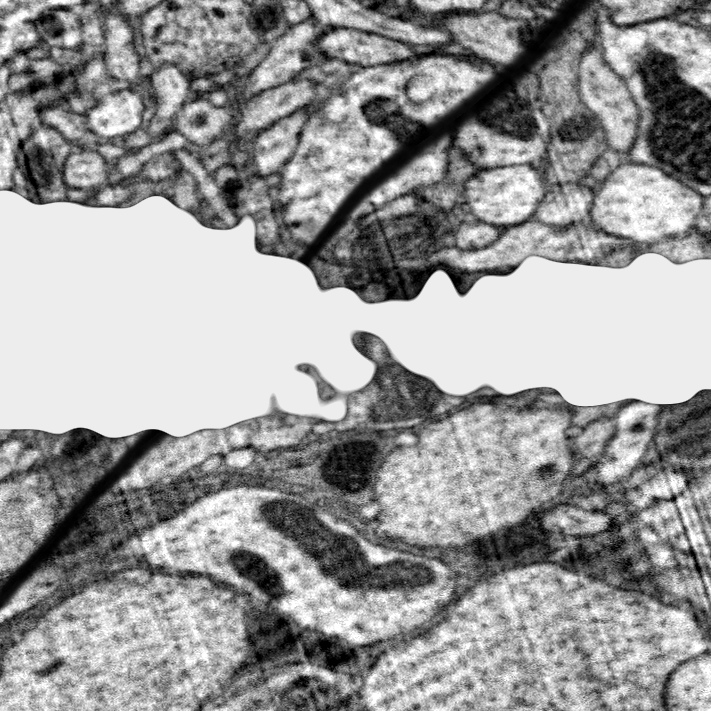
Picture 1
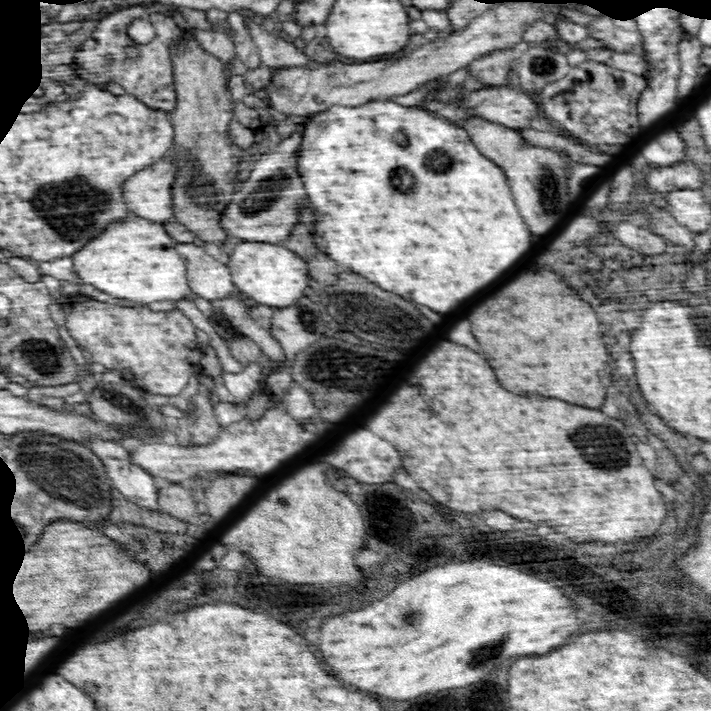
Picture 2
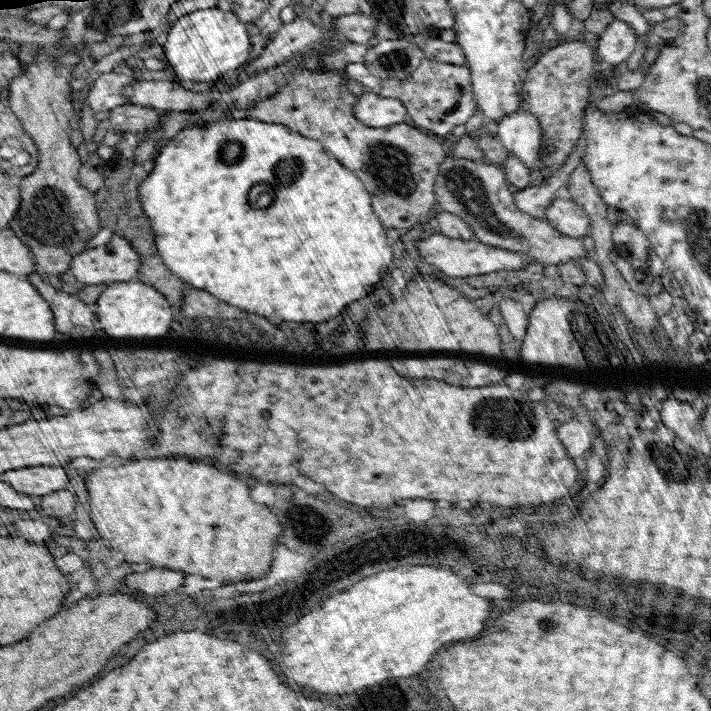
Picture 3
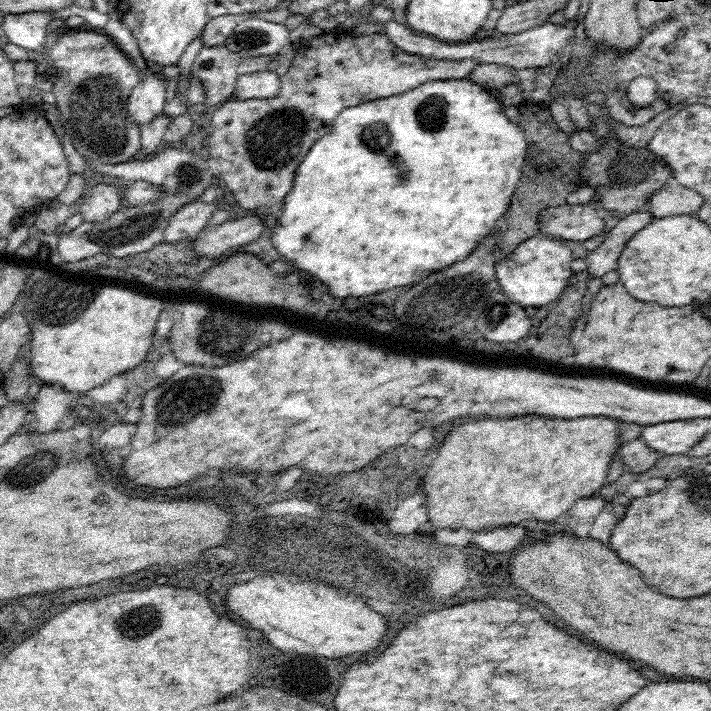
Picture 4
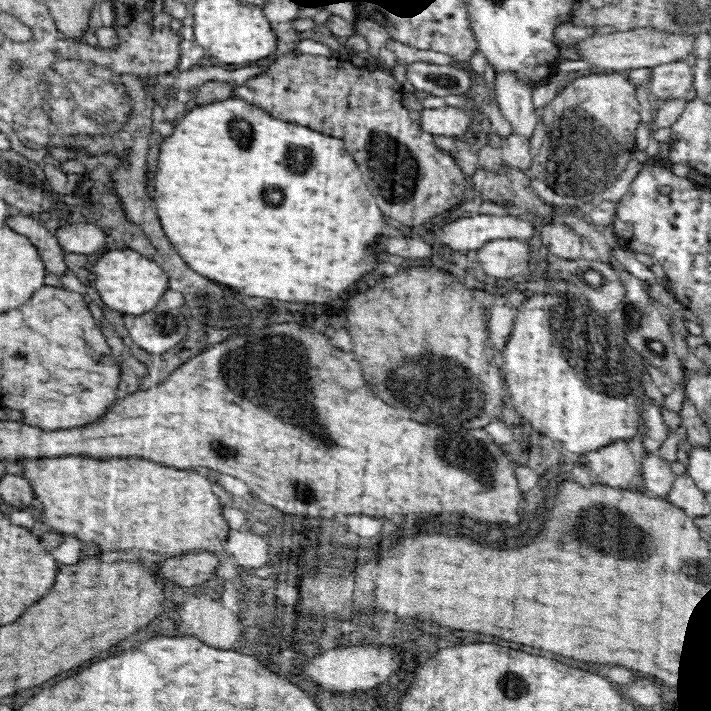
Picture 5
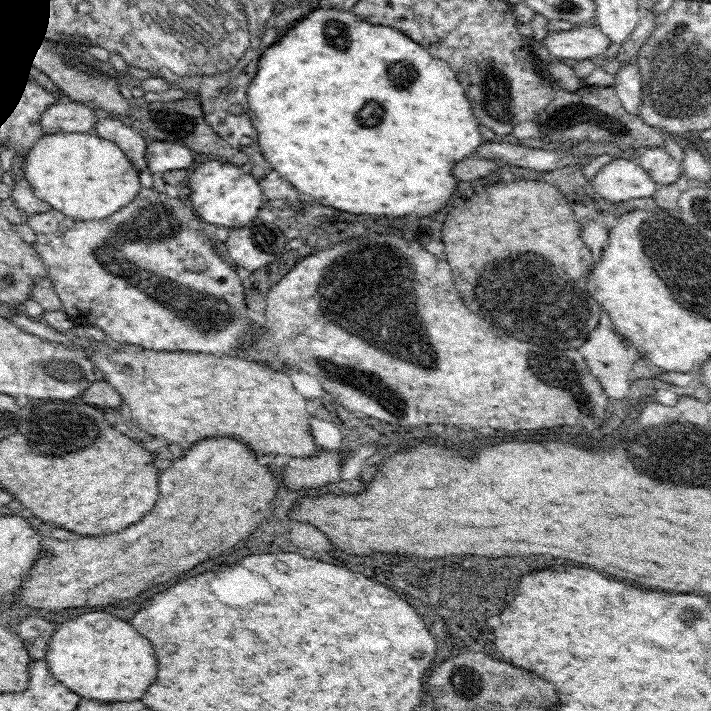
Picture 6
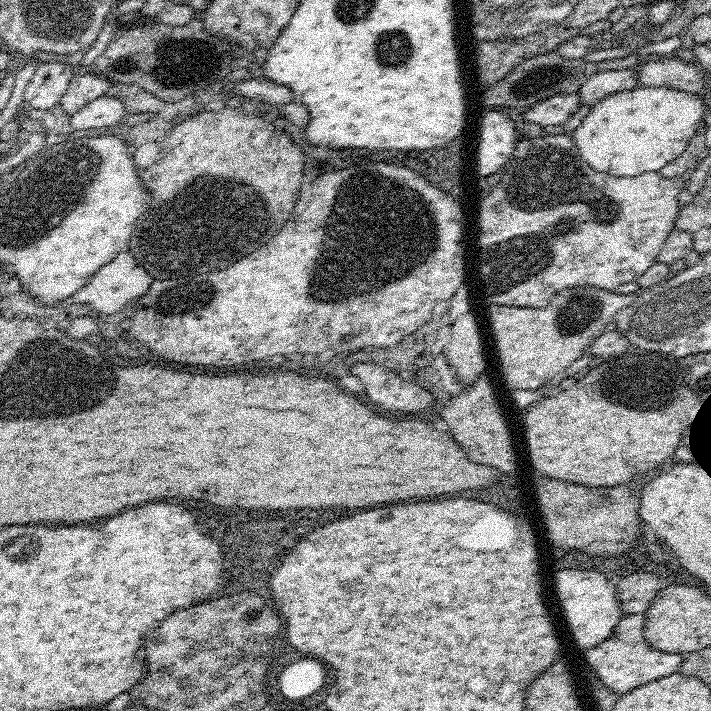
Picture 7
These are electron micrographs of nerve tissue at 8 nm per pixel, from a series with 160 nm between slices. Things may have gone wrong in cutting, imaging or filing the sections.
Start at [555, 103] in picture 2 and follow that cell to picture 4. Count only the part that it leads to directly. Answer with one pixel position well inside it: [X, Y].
[218, 69]

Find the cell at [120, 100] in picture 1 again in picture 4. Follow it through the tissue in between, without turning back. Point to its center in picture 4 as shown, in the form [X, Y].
[147, 99]

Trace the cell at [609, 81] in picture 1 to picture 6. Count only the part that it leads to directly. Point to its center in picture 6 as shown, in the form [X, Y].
[69, 117]

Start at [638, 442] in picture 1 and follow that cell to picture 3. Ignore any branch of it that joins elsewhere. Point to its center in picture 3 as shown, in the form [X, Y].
[1, 494]

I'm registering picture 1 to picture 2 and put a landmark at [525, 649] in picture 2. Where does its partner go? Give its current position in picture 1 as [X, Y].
[223, 582]

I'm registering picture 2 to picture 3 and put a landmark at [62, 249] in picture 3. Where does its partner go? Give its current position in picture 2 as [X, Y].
[200, 201]

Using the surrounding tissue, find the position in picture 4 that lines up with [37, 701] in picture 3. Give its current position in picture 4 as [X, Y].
[664, 657]

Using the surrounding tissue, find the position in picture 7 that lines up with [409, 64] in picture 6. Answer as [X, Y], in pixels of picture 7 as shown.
[347, 1]

